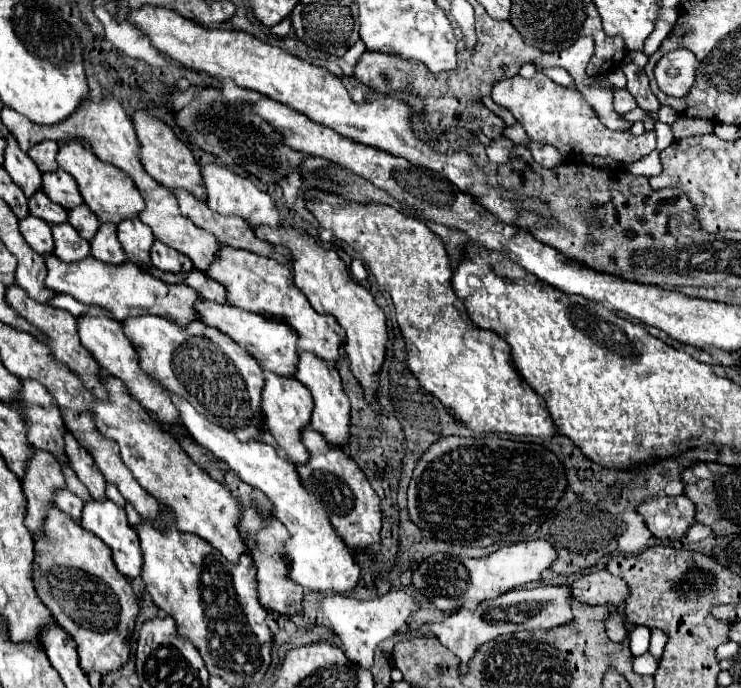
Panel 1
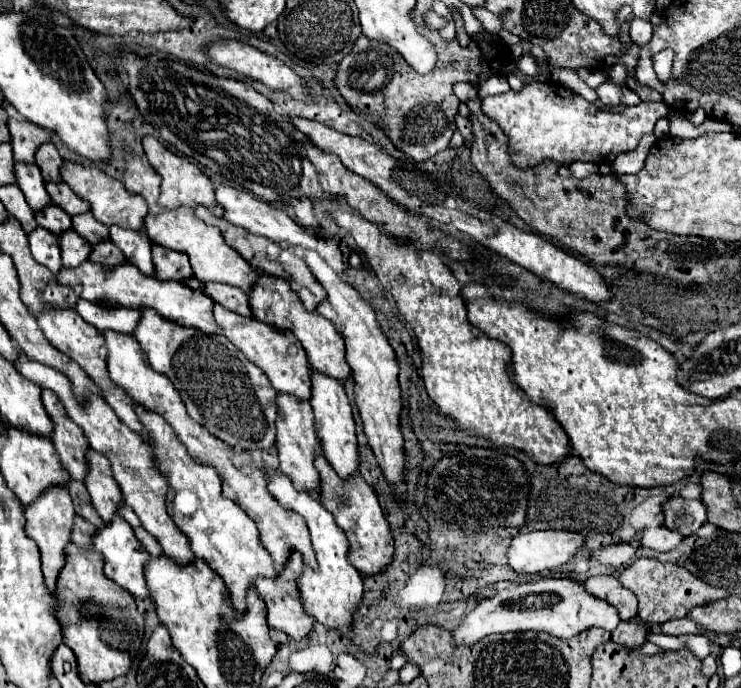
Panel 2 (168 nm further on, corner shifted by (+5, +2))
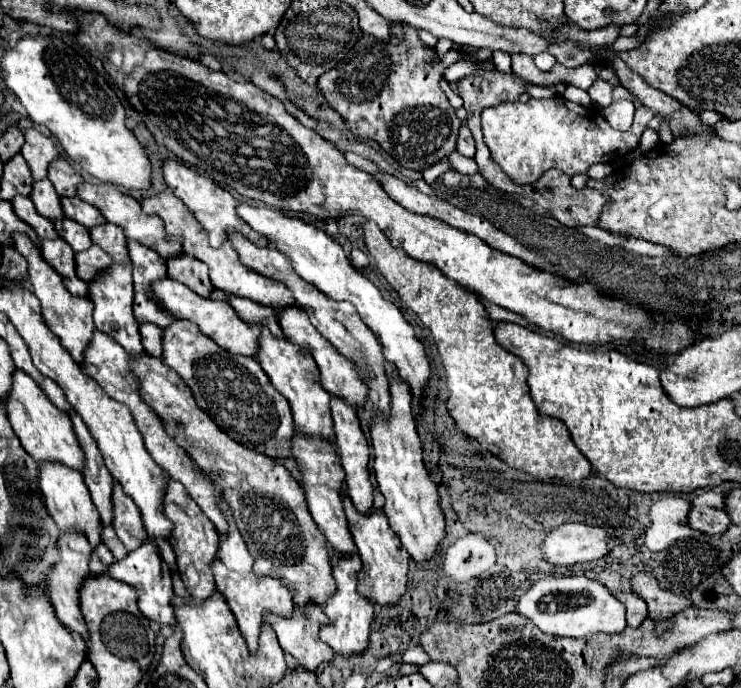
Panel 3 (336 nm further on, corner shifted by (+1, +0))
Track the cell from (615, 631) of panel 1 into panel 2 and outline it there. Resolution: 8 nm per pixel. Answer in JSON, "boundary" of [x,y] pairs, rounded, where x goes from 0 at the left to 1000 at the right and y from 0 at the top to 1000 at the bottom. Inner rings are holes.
{"boundary":[[[735,840],[727,846],[711,846],[695,855],[676,858],[663,869],[652,869],[625,898],[625,904],[614,916],[609,916],[609,924],[617,936],[625,939],[638,939],[660,922],[709,919],[709,916],[741,919],[752,927],[773,927],[798,910],[808,910],[814,916],[827,919],[835,904],[838,901],[833,887],[816,872],[795,866],[781,846],[765,840]]]}

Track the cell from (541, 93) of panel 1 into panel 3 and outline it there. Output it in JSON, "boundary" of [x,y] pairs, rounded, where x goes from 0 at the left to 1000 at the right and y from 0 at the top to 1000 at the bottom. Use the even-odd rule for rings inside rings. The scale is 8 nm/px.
{"boundary":[[[757,140],[725,145],[717,142],[711,151],[706,148],[682,148],[673,154],[655,157],[649,166],[652,183],[652,203],[663,218],[663,230],[673,244],[698,267],[717,267],[722,265],[730,250],[744,244],[754,244],[768,256],[792,250],[798,238],[806,235],[830,235],[833,230],[846,227],[862,209],[873,177],[884,166],[868,154],[860,160],[860,177],[854,189],[835,192],[827,189],[811,163],[803,154],[784,154]]]}

